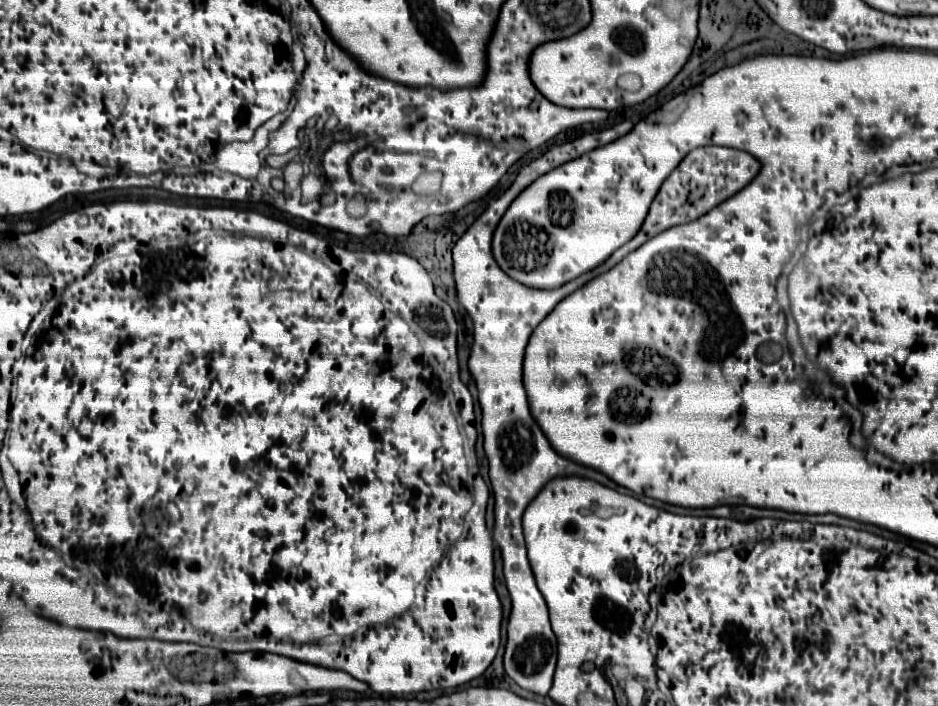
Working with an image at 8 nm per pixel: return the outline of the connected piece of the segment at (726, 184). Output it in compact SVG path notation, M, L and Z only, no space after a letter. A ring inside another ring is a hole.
M699 147L691 151L661 185L655 201L651 203L651 209L643 227L629 241L629 253L669 227L699 219L701 215L711 211L715 205L739 193L759 171L761 171L759 159L755 159L747 151L727 149L727 147Z

